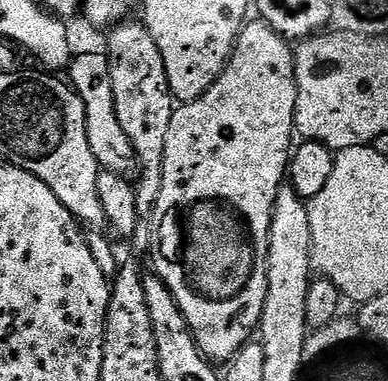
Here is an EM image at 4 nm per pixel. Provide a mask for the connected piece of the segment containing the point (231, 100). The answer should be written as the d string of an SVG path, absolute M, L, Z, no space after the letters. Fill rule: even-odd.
M260 20L246 21L233 47L233 55L223 73L217 77L217 83L195 102L178 105L171 116L171 129L167 132L167 152L163 152L161 165L161 188L156 191L157 214L161 223L157 226L157 266L155 272L167 284L175 296L187 324L197 341L201 353L214 364L228 364L233 357L249 345L255 331L260 327L263 316L263 304L267 300L267 256L269 255L269 233L275 208L275 196L286 181L291 147L294 145L295 104L297 103L297 77L293 63L294 47L275 28Z

